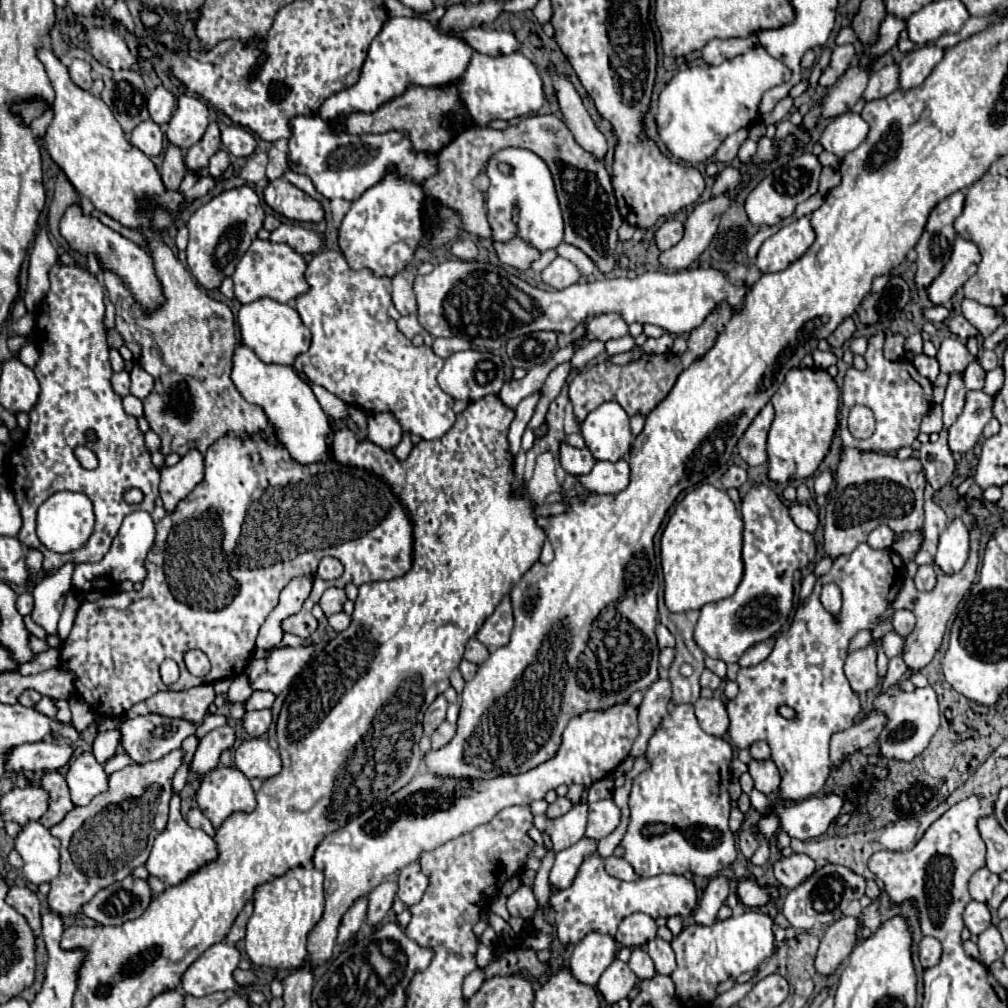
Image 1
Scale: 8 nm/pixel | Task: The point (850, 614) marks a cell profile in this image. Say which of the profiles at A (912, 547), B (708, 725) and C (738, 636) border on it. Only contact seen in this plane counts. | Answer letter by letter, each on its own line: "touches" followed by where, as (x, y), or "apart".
A: touches (898, 554)
B: touches (728, 715)
C: touches (786, 626)

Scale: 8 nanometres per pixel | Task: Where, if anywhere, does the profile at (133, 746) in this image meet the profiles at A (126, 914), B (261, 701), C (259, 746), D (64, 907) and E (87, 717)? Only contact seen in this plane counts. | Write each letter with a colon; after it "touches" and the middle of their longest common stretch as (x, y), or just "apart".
A: apart
B: apart
C: apart
D: touches (158, 758)
E: apart

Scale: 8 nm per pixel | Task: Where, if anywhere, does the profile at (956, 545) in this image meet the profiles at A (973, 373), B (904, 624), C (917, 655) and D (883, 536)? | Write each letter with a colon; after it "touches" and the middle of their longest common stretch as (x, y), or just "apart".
A: apart
B: apart
C: touches (968, 552)
D: apart

